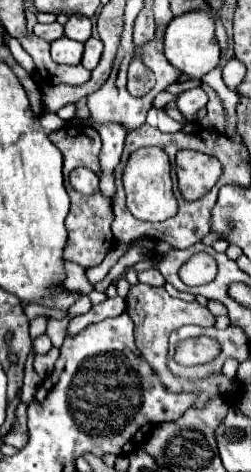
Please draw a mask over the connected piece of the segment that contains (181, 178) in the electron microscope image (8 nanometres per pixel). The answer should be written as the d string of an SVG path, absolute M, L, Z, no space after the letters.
M196 151L176 153L176 177L178 189L186 201L196 201L204 197L212 185L218 181L222 165L214 157Z

